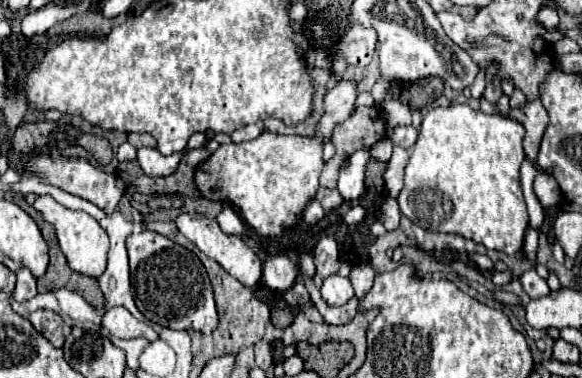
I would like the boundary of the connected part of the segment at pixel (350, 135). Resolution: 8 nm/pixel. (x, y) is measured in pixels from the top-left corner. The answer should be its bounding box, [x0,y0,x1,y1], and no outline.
[321,106,385,188]

